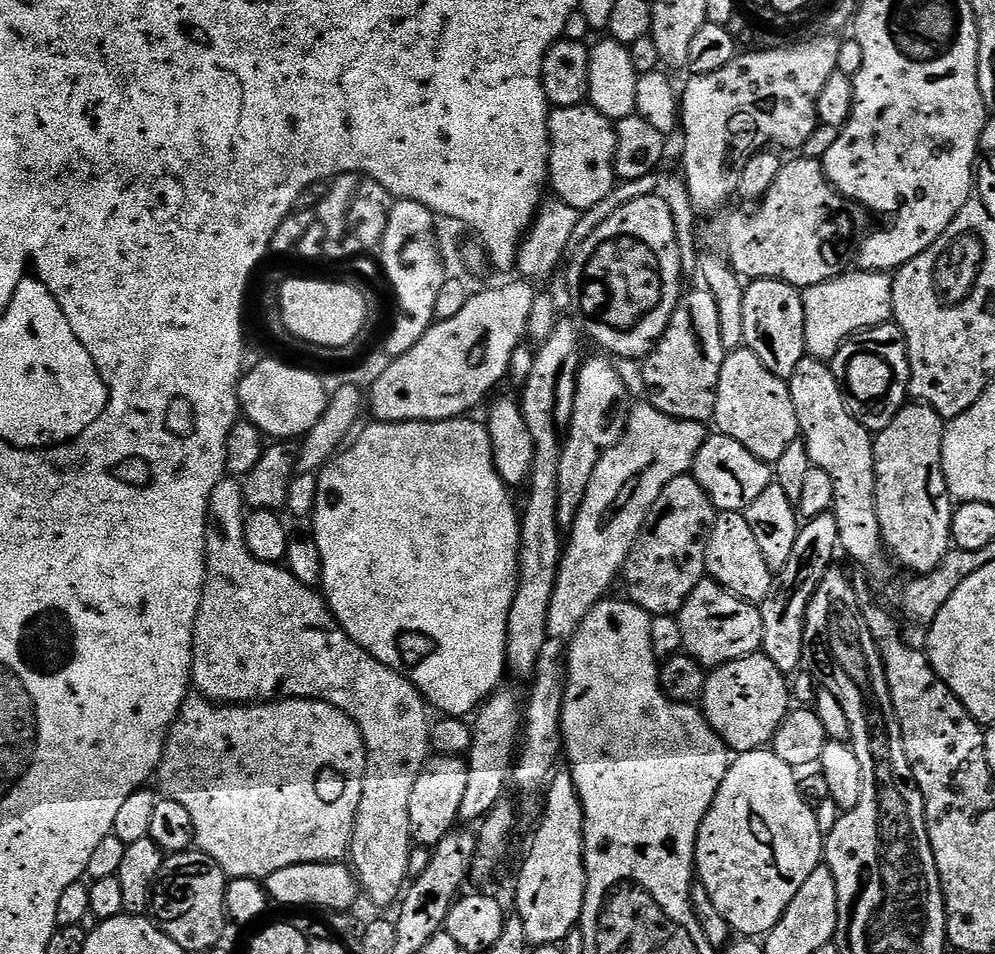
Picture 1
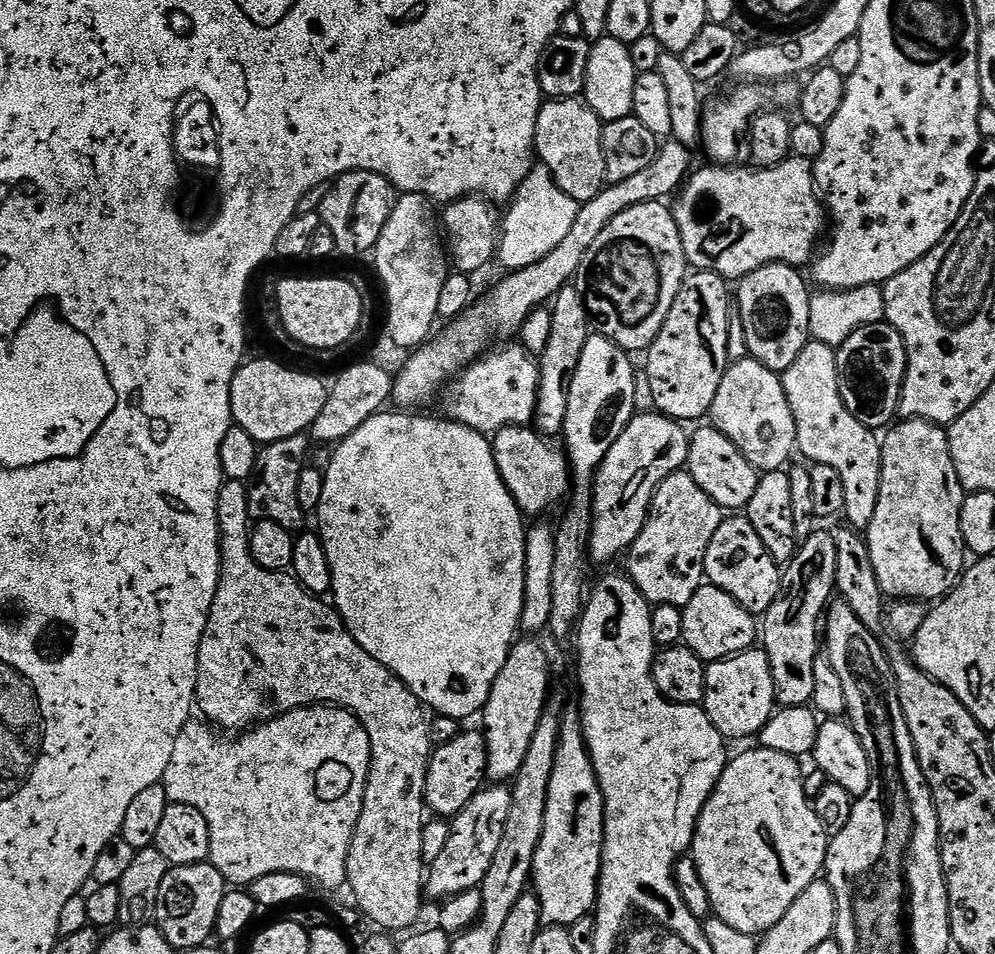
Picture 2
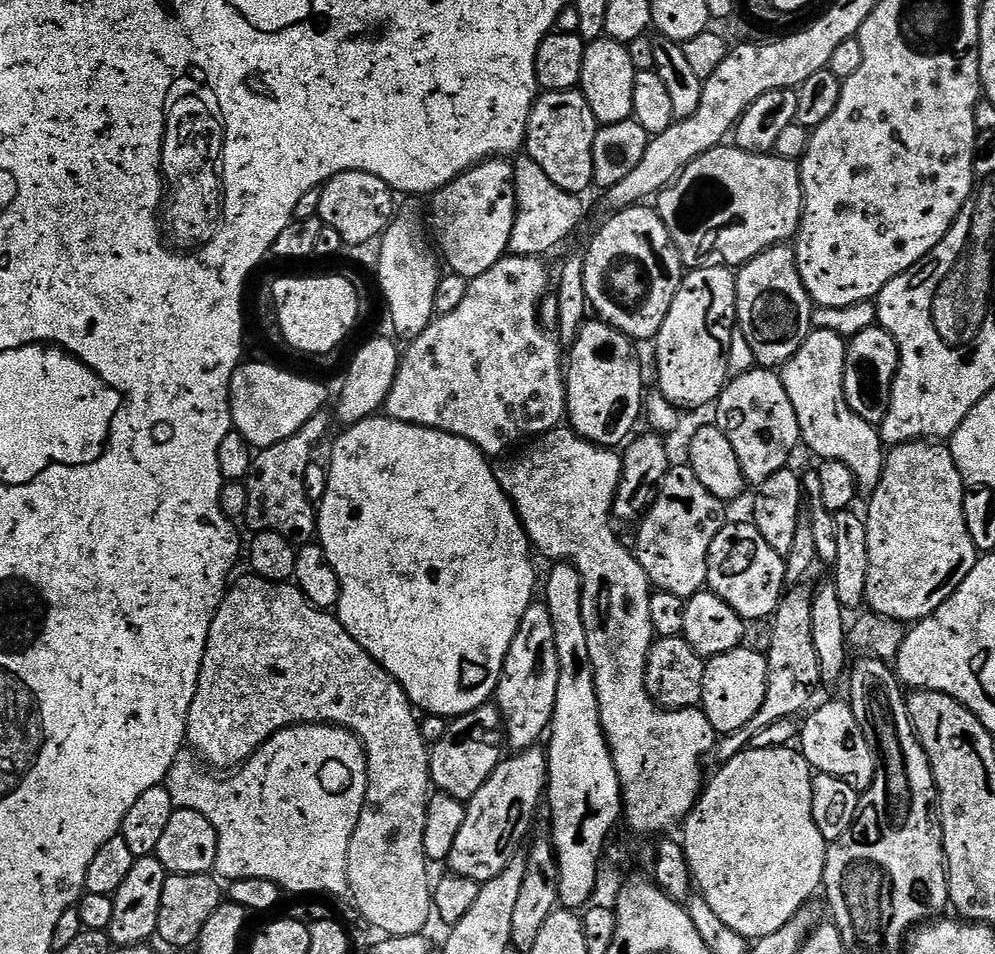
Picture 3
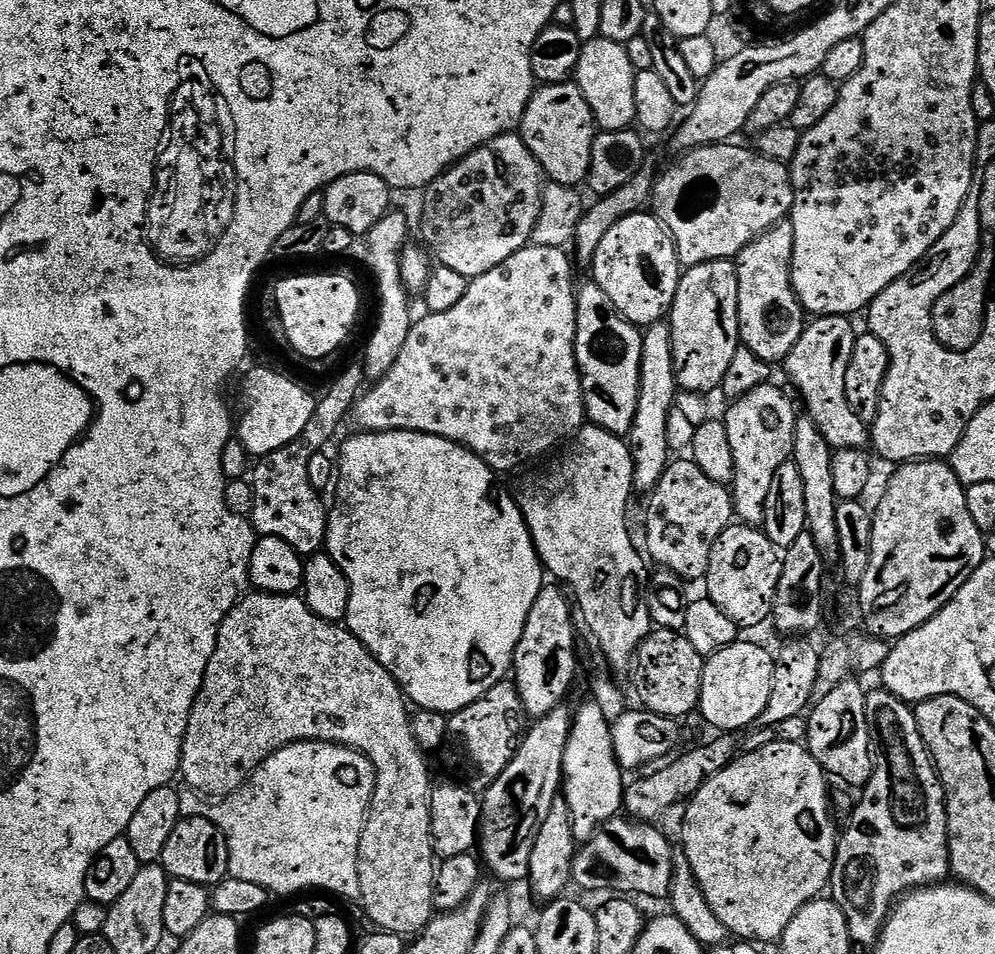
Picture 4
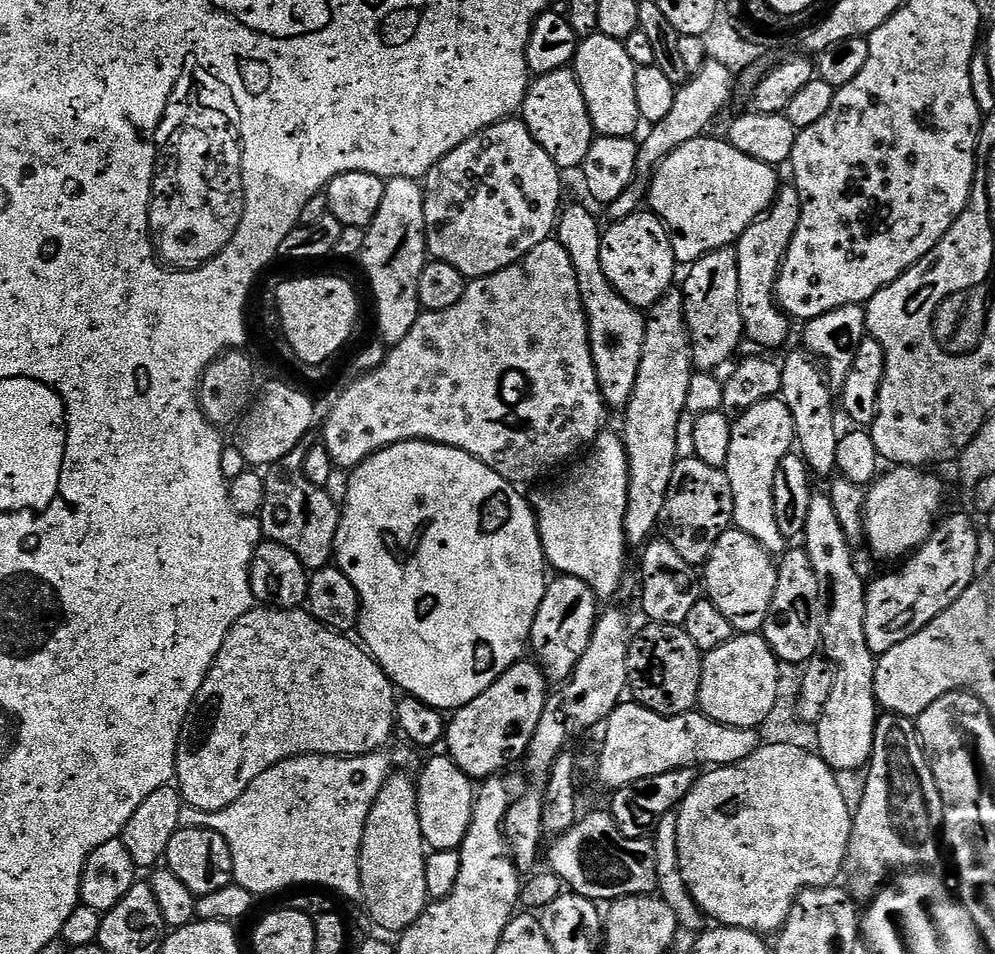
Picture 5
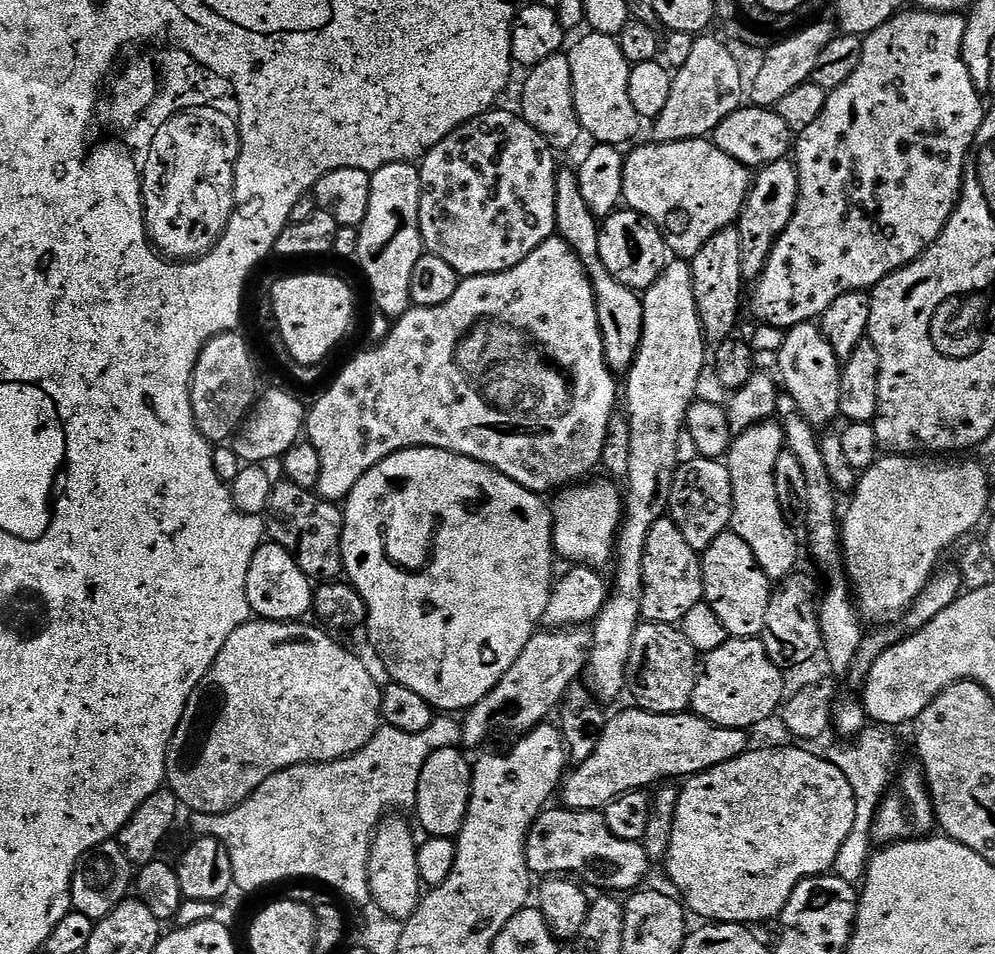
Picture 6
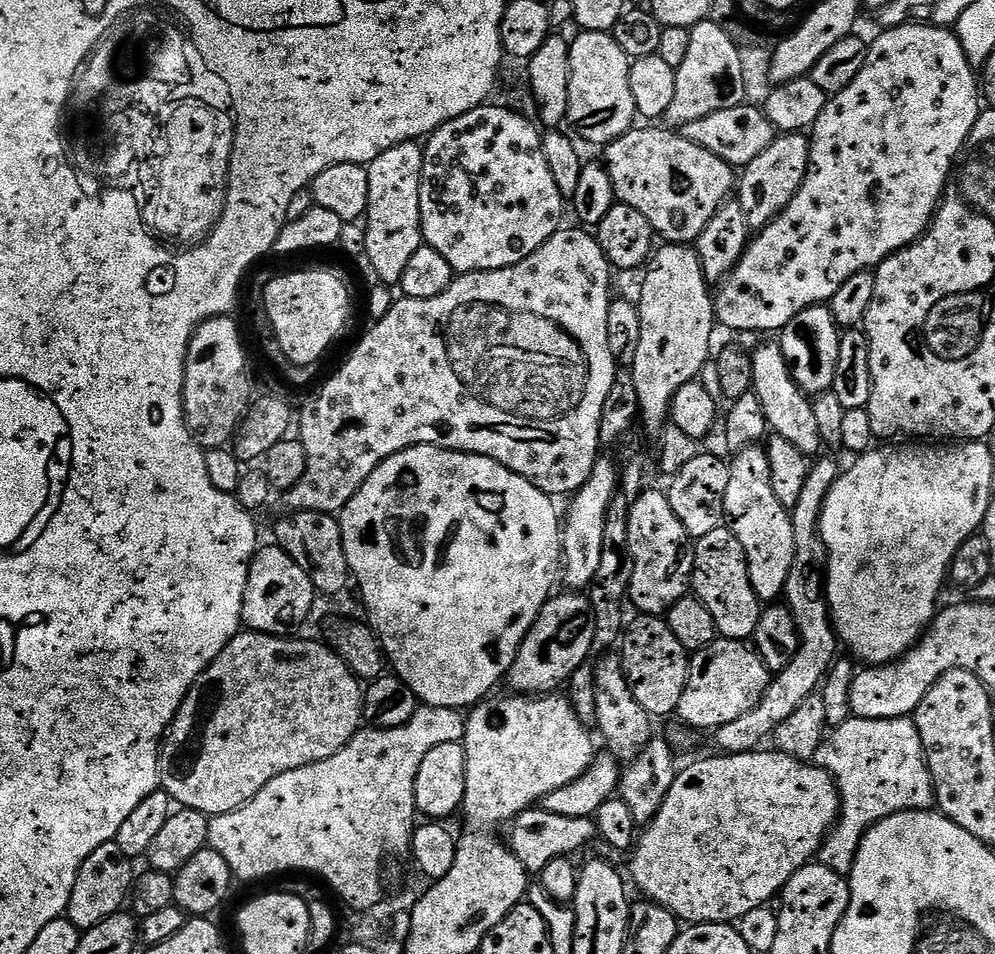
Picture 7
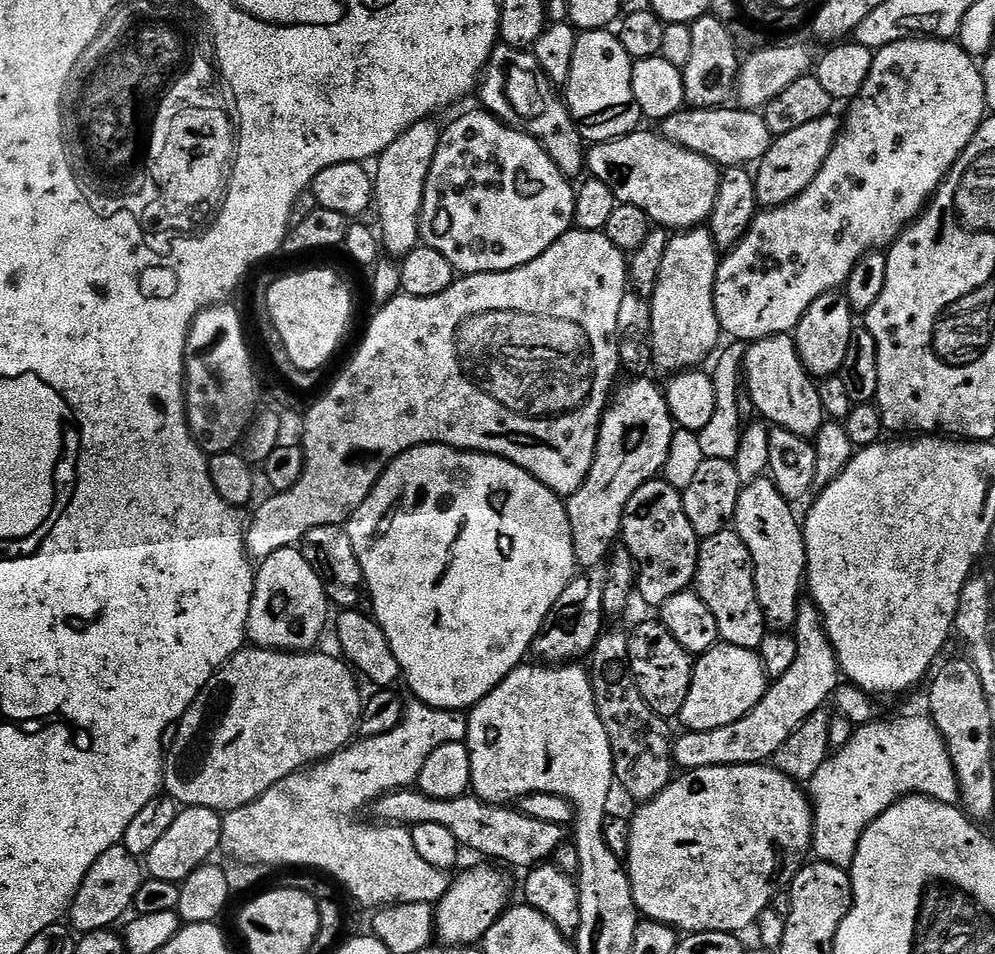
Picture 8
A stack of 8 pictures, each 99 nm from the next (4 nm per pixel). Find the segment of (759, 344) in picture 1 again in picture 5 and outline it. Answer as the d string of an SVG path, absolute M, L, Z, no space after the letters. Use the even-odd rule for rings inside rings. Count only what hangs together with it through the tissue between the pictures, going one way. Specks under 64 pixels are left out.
M794 186L781 187L772 207L757 218L734 245L738 262L738 310L742 310L744 335L764 348L776 348L788 340L789 317L776 303L776 280L780 265L788 254L788 247L798 230L800 195Z

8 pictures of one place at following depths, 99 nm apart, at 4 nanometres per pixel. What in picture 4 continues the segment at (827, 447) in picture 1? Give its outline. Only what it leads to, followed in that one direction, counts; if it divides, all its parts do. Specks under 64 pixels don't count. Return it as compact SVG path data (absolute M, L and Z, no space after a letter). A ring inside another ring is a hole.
M846 316L815 317L805 323L802 338L798 338L794 350L790 350L788 359L782 364L808 406L807 415L811 416L818 430L822 430L826 442L833 450L863 449L870 440L869 425L864 424L862 418L850 410L850 402L846 402L846 370L850 366L858 335L858 329L852 323Z

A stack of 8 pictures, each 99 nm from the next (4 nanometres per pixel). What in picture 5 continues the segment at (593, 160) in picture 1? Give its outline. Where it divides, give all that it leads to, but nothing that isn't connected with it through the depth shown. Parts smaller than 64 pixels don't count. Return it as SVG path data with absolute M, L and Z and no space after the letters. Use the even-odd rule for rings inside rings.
M571 67L554 70L545 76L537 76L529 83L522 119L532 137L538 142L538 146L542 146L546 154L550 154L557 168L579 169L586 154L590 154L590 146L594 139L592 119L588 113L586 98L582 94L582 86Z

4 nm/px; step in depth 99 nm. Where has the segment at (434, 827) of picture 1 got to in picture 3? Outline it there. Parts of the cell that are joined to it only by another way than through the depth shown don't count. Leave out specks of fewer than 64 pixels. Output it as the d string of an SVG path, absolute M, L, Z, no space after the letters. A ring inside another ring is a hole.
M475 708L465 716L455 717L449 723L446 734L442 734L440 741L431 745L428 762L431 783L437 793L444 793L461 802L470 801L478 790L482 790L486 778L494 774L505 756L506 733L499 708Z

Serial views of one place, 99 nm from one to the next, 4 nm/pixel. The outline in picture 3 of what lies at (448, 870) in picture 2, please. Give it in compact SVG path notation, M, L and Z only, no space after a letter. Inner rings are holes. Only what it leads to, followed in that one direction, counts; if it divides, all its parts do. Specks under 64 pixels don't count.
M543 747L526 748L509 755L500 761L500 765L486 778L482 790L474 794L474 798L467 801L465 810L465 821L462 822L458 836L454 841L453 849L447 858L446 864L455 875L462 878L470 878L479 884L490 882L490 878L498 878L502 870L514 857L518 855L516 848L520 840L527 841L532 828L532 823L536 820L536 811L542 808L542 797L545 795L548 786L548 758Z

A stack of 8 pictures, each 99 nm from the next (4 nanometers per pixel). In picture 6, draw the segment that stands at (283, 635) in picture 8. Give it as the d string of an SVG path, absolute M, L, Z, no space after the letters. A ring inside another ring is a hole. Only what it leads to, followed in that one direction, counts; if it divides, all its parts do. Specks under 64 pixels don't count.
M261 543L246 574L247 607L252 607L261 620L300 622L312 612L313 581L298 566L298 562L282 546Z

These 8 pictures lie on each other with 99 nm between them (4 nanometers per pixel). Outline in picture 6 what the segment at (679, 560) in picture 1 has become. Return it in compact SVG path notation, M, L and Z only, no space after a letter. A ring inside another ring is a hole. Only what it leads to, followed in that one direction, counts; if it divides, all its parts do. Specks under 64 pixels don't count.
M699 458L679 465L672 483L672 492L668 495L667 511L671 520L682 530L682 538L690 542L692 549L703 553L722 533L729 531L732 522L732 479L728 473L727 463L716 458Z

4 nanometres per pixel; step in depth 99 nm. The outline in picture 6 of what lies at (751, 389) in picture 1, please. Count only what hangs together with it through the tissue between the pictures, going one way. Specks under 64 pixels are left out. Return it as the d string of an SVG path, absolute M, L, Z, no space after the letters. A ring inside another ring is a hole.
M771 418L750 426L741 436L735 437L726 457L732 479L731 531L736 532L746 546L750 546L758 566L772 582L793 575L797 571L796 559L800 556L796 536L788 525L789 517L778 502L778 490L774 486L776 463L785 448L784 427Z

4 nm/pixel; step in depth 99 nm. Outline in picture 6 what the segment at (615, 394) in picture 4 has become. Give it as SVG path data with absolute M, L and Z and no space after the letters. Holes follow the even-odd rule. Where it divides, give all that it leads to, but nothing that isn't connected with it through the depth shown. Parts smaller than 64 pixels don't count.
M561 167L556 177L556 232L579 254L584 261L584 267L588 269L589 278L592 279L608 367L613 373L627 374L632 369L632 363L636 361L636 353L640 350L640 339L644 329L644 302L637 289L627 288L610 274L610 270L606 270L600 257L601 227L601 221L586 202L577 169Z

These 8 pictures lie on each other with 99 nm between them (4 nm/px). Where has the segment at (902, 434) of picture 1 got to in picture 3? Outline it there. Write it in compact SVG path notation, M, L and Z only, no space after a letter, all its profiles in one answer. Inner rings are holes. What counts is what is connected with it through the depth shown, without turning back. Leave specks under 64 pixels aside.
M927 439L912 440L908 444L895 445L885 455L882 478L878 482L876 489L870 493L869 500L872 501L868 504L868 512L866 511L866 523L868 525L866 530L866 546L870 546L870 570L866 574L866 594L864 599L867 607L873 613L901 622L925 620L930 613L938 610L938 606L942 606L942 602L946 602L946 598L950 598L950 594L954 594L954 590L958 590L958 586L962 586L966 574L970 574L970 570L974 570L978 559L977 548L971 540L970 532L966 526L966 514L964 513L965 495L966 485L958 474L958 466L954 466L951 447L945 446L940 442L929 442Z

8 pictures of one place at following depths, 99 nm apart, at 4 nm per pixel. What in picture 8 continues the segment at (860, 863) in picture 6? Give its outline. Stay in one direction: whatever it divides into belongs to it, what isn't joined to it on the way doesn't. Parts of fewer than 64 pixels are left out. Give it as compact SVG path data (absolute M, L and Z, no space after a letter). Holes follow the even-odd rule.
M927 715L908 716L905 720L892 720L889 724L859 725L853 731L846 746L835 749L822 766L818 774L807 781L806 792L812 805L812 846L811 855L819 863L851 869L858 842L864 831L879 818L890 806L894 806L906 796L925 796L943 804L959 805L960 787L954 766L940 736L940 731Z

